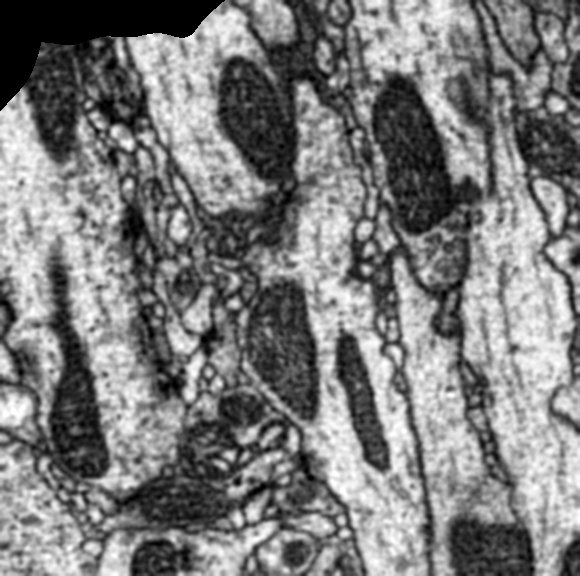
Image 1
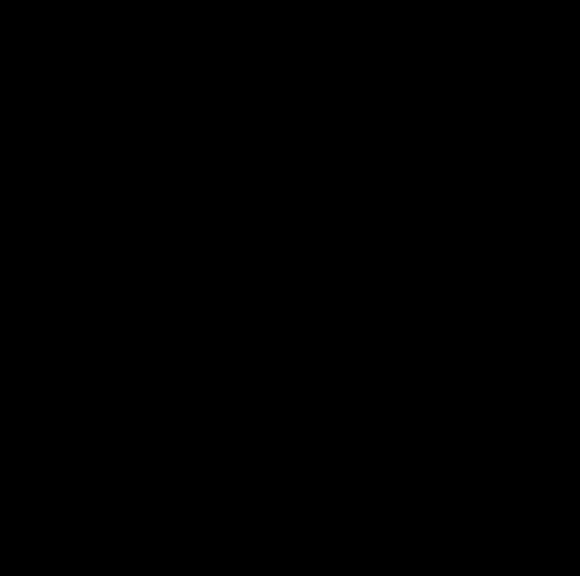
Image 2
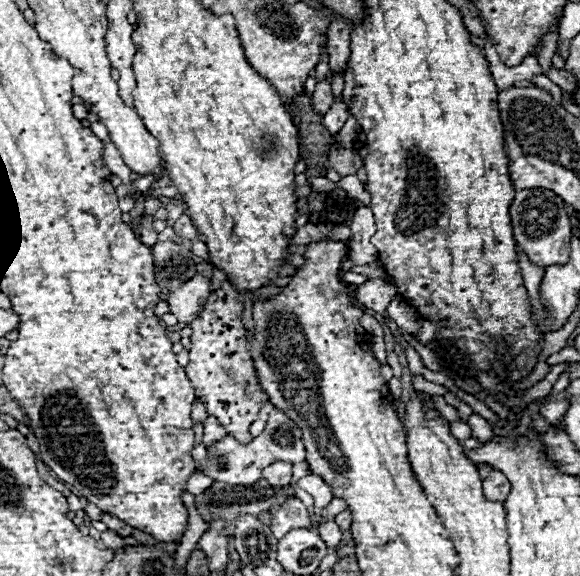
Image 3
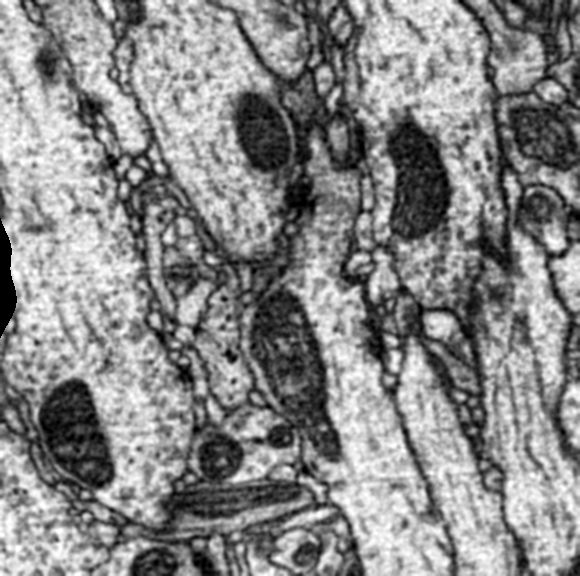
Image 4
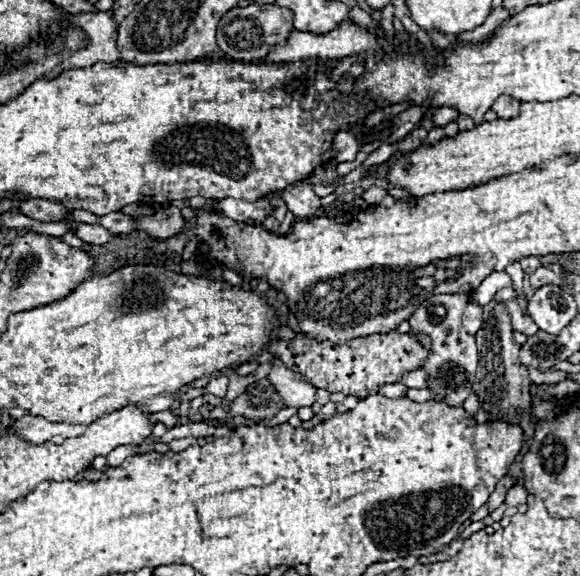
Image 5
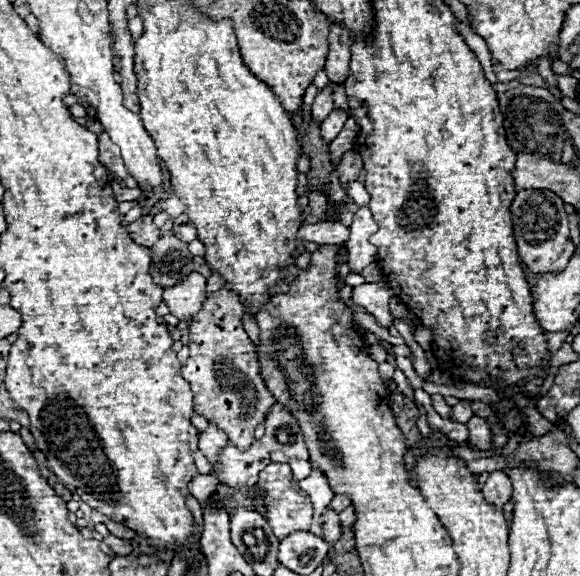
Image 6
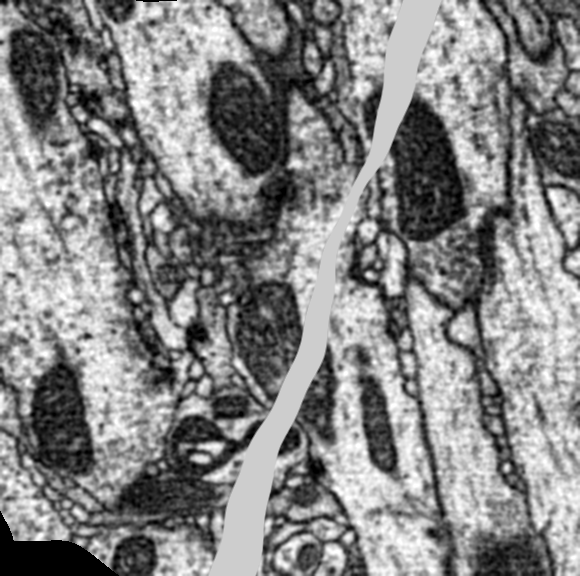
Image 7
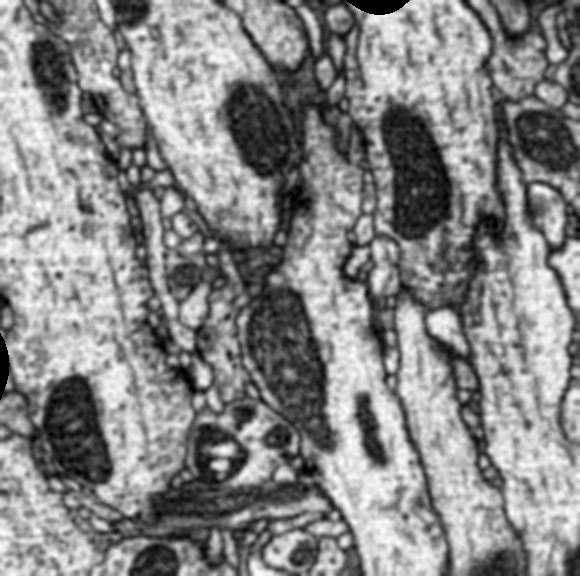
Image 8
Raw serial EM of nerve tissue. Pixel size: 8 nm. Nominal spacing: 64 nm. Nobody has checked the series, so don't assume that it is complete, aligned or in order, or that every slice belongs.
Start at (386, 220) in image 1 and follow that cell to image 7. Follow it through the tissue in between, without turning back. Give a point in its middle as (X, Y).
(393, 252)

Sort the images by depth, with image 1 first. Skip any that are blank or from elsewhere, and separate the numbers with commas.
1, 7, 8, 4, 5, 3, 6

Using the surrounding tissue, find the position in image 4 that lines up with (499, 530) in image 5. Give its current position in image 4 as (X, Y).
(73, 523)

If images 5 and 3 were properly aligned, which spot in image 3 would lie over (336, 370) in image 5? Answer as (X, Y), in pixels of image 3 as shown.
(214, 343)

